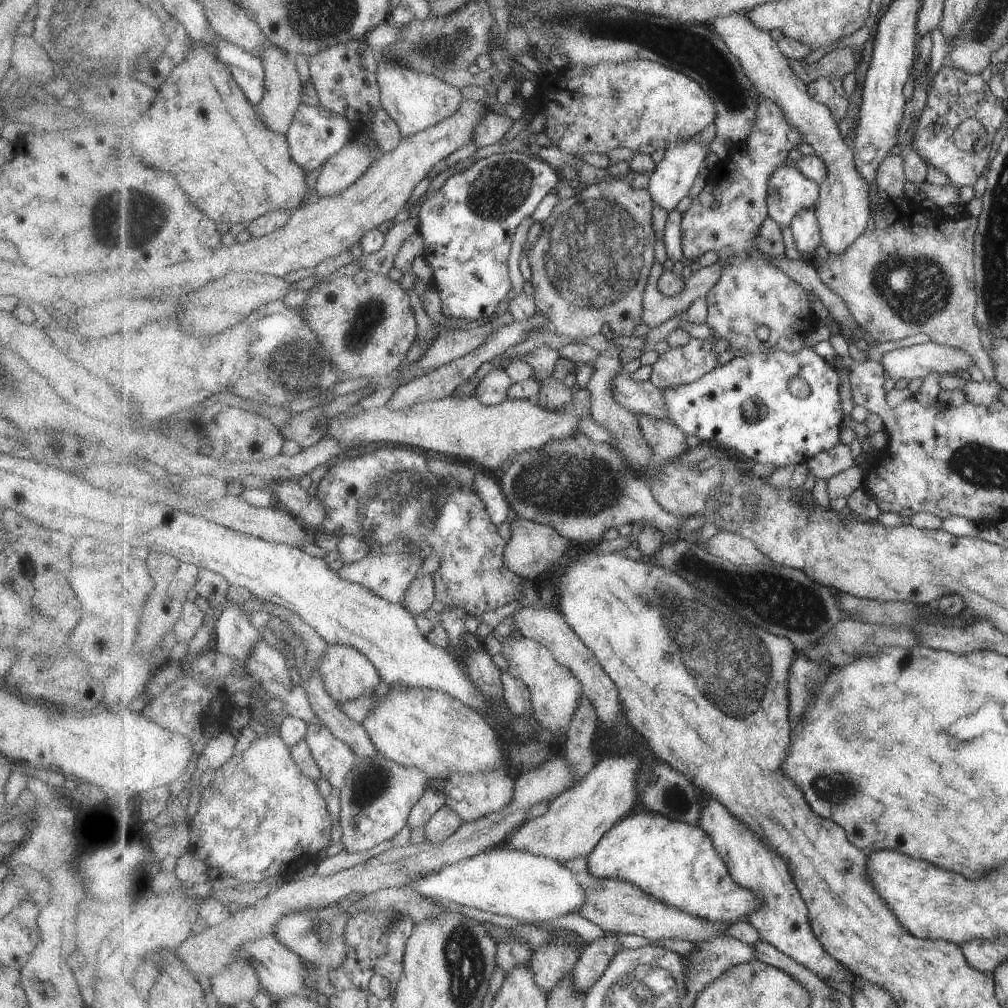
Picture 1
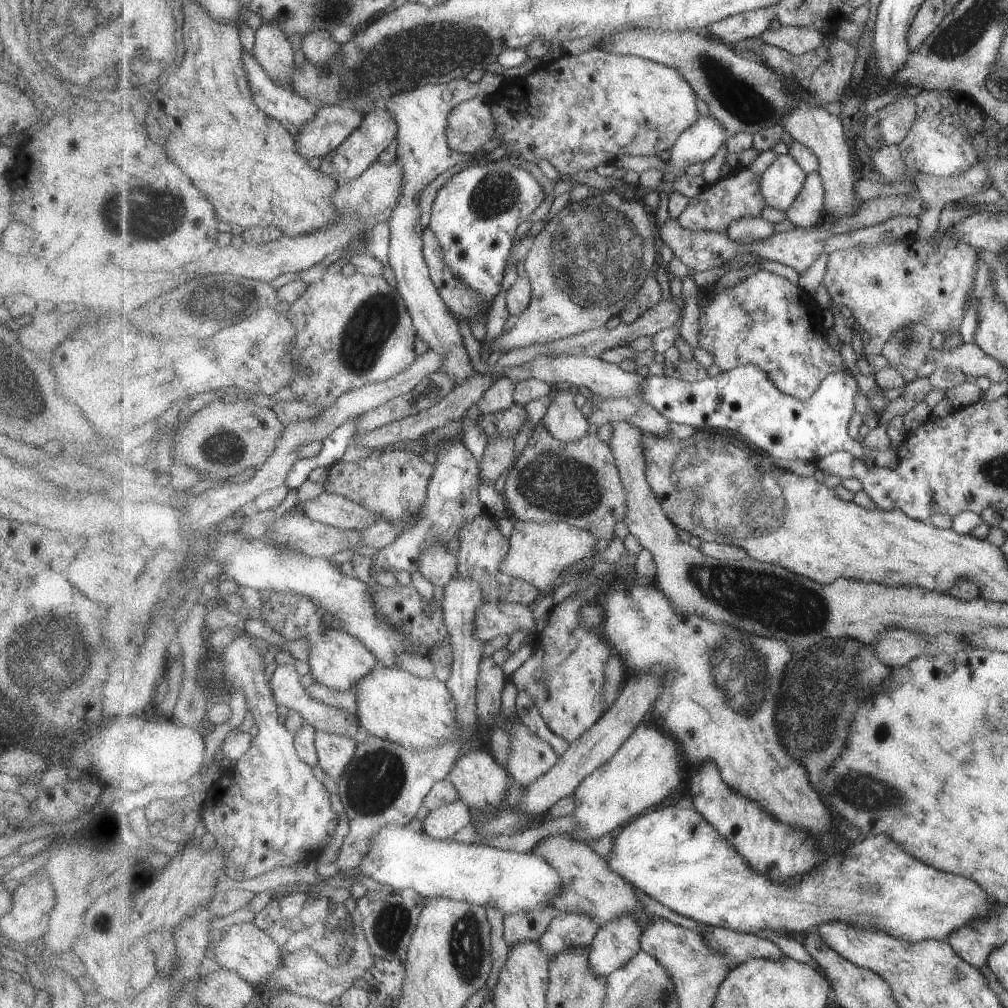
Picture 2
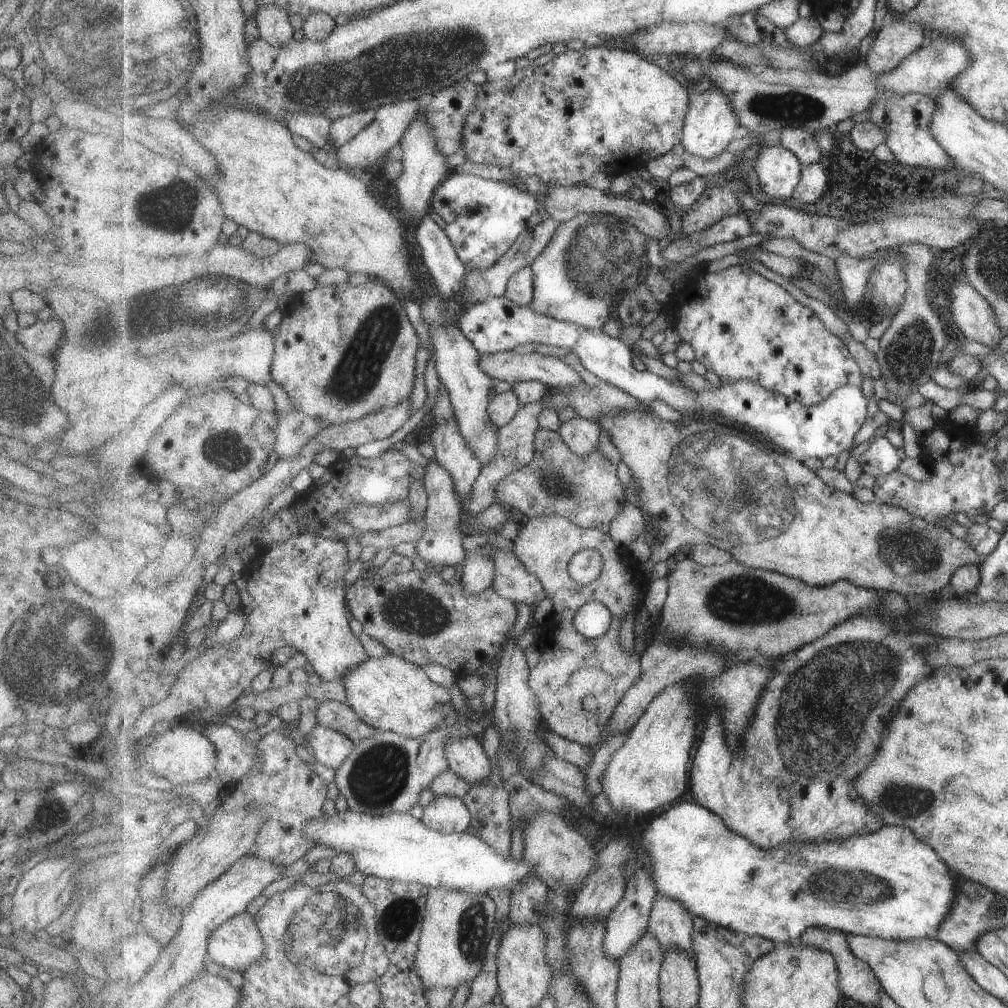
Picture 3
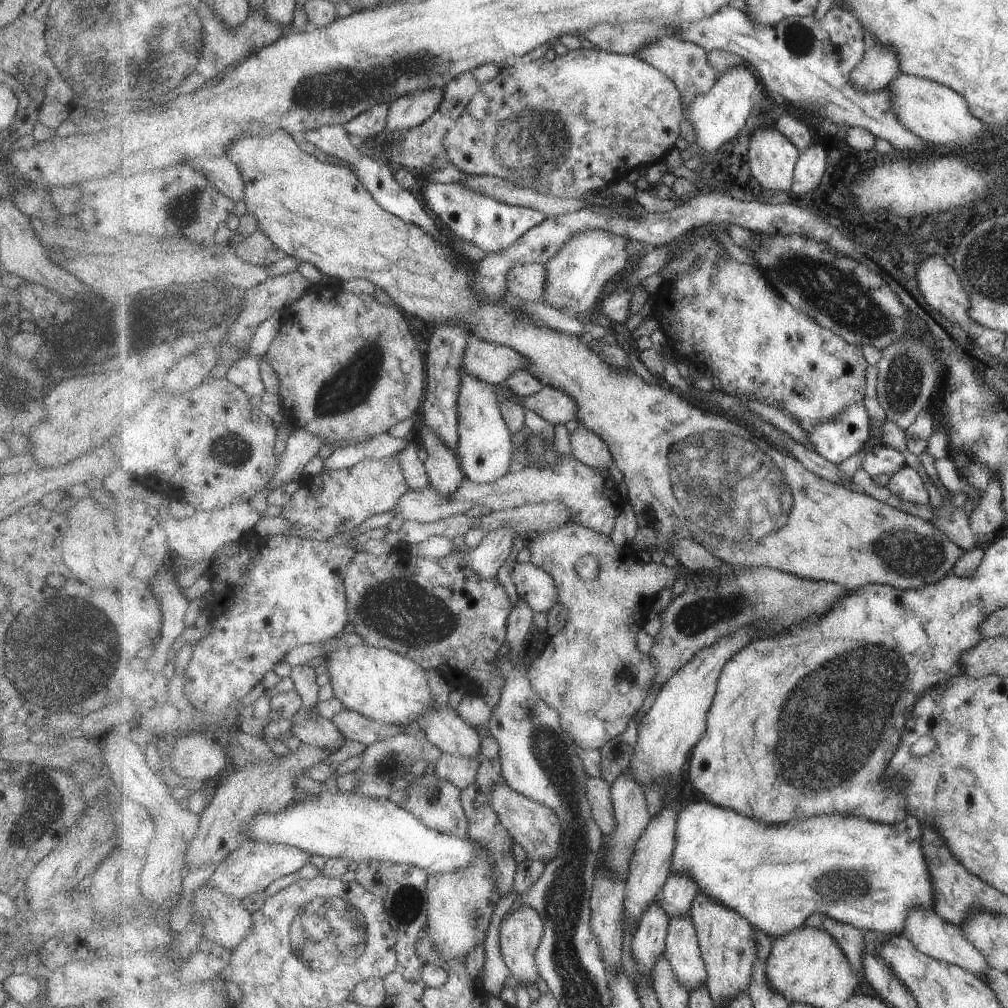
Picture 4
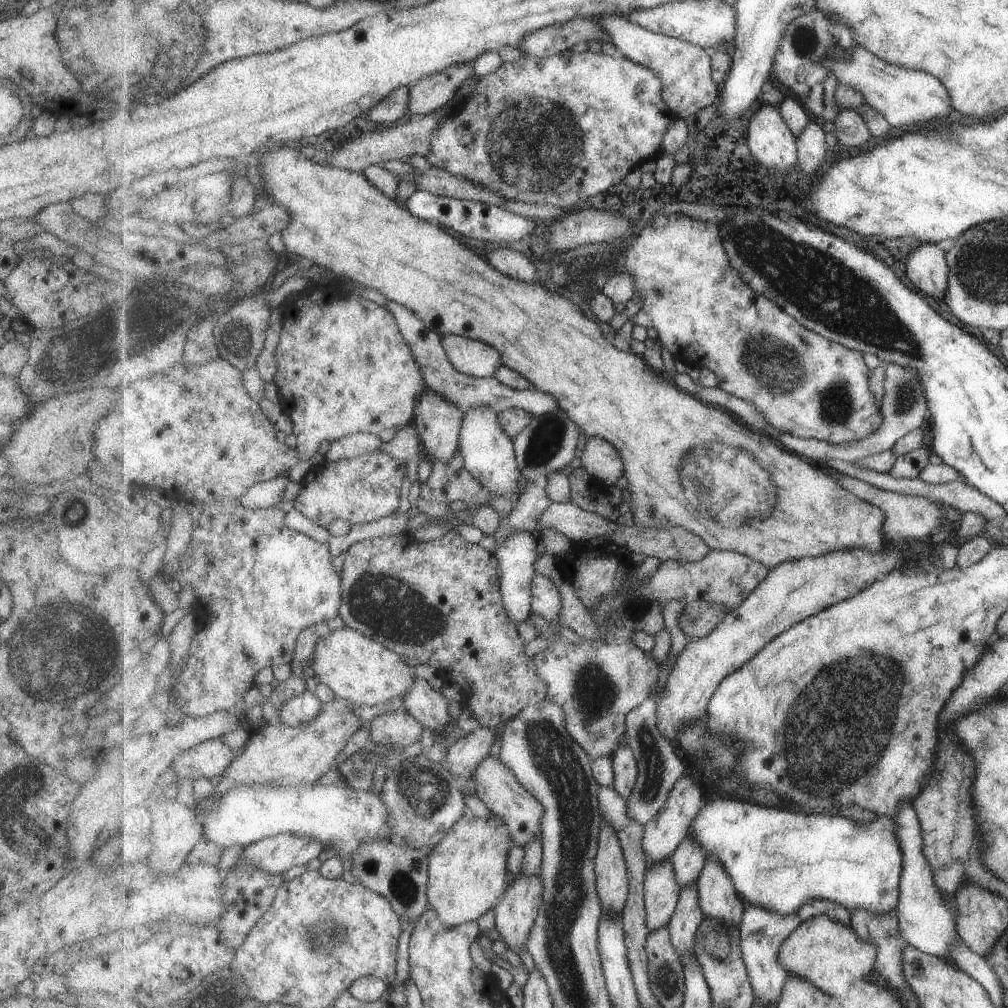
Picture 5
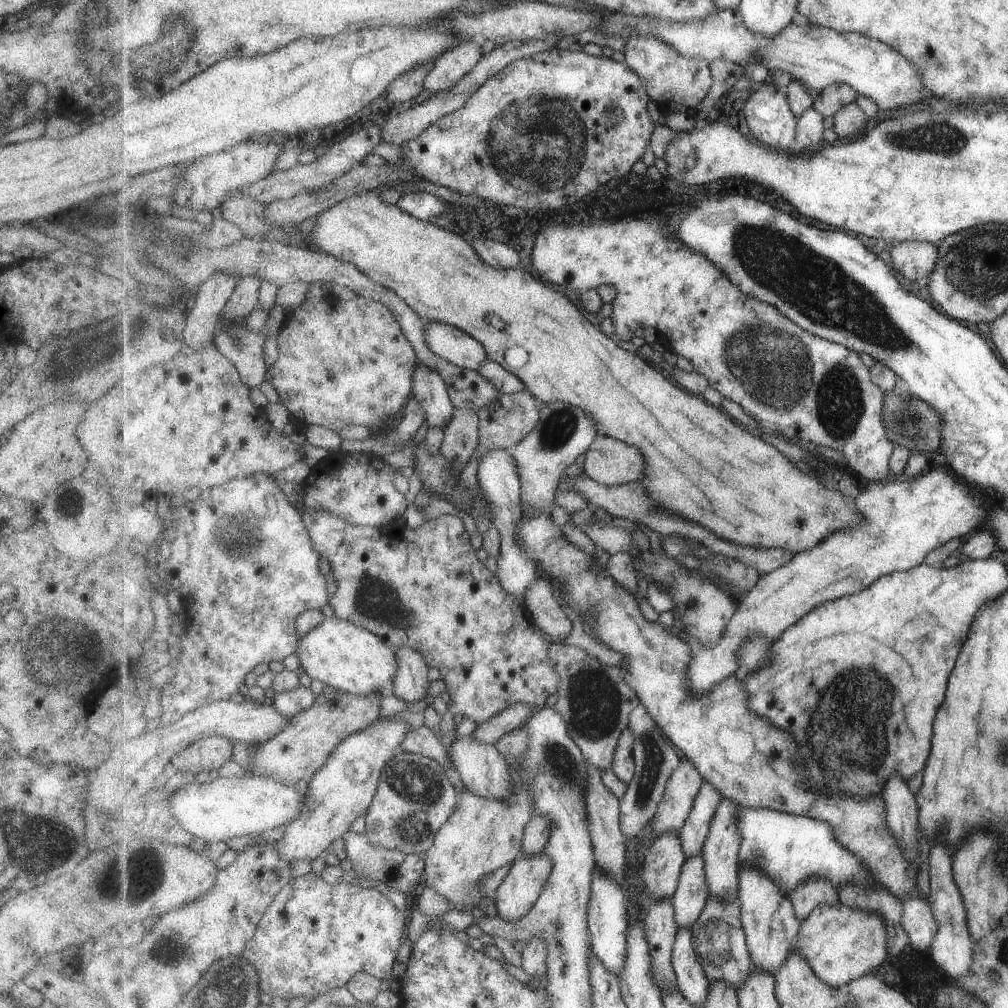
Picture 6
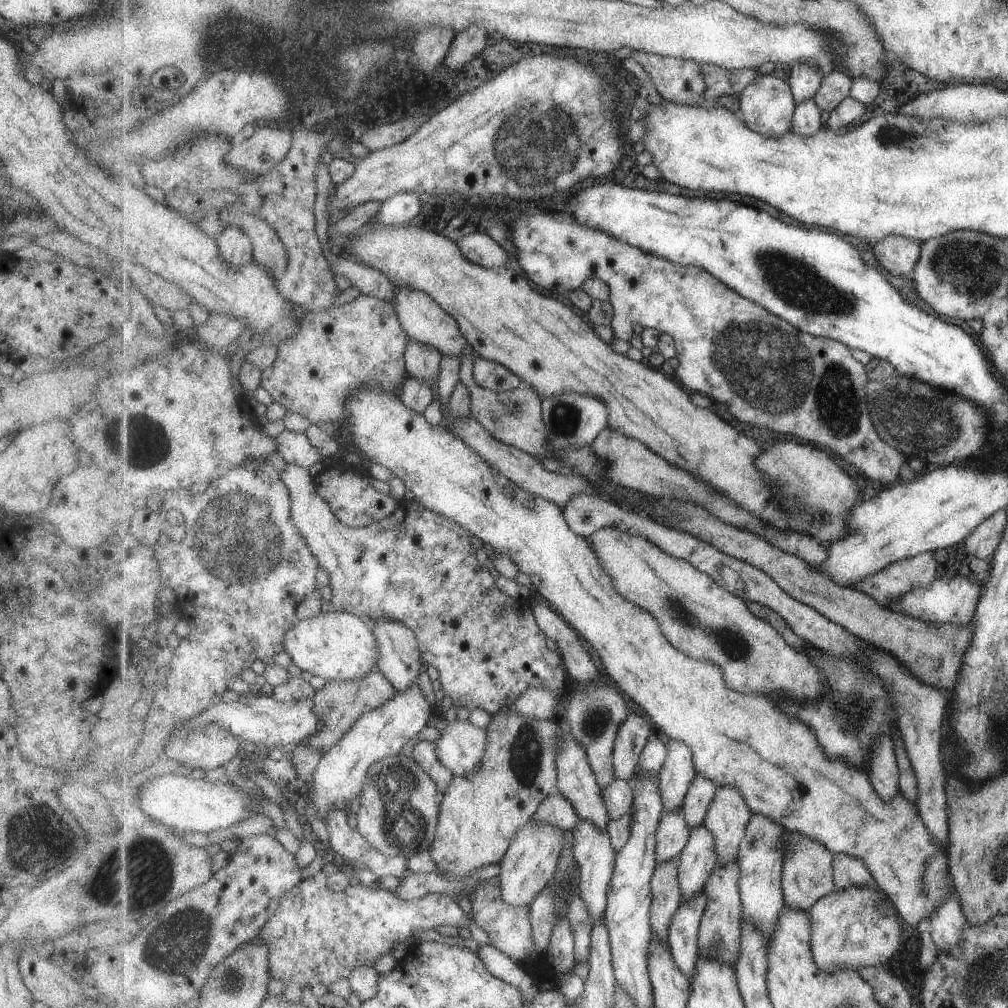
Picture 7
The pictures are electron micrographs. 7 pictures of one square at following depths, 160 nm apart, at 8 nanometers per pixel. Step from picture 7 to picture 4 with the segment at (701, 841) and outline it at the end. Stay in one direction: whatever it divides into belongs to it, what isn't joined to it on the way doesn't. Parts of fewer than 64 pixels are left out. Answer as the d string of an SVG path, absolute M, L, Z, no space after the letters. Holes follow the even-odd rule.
M690 912L670 919L665 950L665 956L687 991L705 985L708 980L706 962Z

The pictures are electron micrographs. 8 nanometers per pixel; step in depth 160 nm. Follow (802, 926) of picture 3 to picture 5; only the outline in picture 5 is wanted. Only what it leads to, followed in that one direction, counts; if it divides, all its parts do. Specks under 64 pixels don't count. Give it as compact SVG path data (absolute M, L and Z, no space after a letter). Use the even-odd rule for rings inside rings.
M719 798L716 801L705 804L705 806L699 811L699 814L690 826L689 835L693 835L703 845L703 848L708 854L707 858L715 857L724 864L724 867L731 875L731 878L734 878L736 889L745 904L753 903L757 906L767 907L769 910L773 910L779 914L788 915L791 913L797 913L801 906L803 906L803 903L807 903L807 899L832 900L833 902L843 904L843 906L847 907L851 912L857 907L863 907L864 909L876 913L888 913L895 909L898 910L898 904L900 901L900 882L902 880L904 869L904 854L896 832L896 822L894 821L894 818L891 818L889 815L879 815L873 822L861 826L849 818L843 818L843 815L837 816L825 812L805 814L793 812L789 809L780 809L779 807L768 807L759 803L753 803L751 800L740 801L735 799Z

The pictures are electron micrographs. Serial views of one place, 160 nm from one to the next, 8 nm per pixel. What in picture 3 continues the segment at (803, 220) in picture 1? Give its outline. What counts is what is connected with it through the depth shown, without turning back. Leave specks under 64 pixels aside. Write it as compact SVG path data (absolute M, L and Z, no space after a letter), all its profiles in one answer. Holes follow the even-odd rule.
M817 161L804 166L801 180L793 193L793 197L803 204L813 204L821 198L827 188L827 172Z

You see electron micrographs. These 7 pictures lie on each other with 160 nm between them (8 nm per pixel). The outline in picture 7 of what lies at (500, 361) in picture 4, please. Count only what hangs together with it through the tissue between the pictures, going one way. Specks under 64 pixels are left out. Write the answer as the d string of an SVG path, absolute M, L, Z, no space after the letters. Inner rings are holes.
M403 285L394 290L394 304L403 330L409 335L411 341L419 341L438 348L443 355L460 356L471 347L466 336L460 329L459 323L427 292L423 292L410 286Z

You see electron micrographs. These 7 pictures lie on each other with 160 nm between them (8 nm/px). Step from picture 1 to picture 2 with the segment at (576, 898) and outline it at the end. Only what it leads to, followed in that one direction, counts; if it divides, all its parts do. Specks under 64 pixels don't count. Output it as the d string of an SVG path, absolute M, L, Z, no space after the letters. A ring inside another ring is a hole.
M387 825L372 840L369 852L359 864L360 872L397 889L415 889L425 899L450 898L478 905L495 905L506 914L542 909L562 889L560 872L533 851L501 850L478 843L436 839L409 825Z

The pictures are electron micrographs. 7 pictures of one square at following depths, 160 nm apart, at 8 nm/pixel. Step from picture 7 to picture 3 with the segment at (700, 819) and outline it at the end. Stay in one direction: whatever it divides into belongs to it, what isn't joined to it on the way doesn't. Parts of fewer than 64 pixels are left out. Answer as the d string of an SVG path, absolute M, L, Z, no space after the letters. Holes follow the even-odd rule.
M659 894L652 908L648 930L659 939L664 954L671 947L679 947L696 958L693 948L694 917L679 899Z

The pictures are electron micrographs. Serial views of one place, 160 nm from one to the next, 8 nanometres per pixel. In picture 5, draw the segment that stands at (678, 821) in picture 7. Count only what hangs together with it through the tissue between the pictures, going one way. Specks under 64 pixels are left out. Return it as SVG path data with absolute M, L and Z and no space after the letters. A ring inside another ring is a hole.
M672 858L655 863L646 871L645 900L650 932L669 924L682 886L676 879Z

